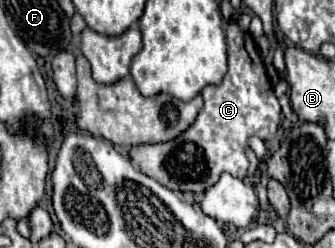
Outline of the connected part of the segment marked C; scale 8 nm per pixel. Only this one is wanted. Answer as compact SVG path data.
M230 22L226 28L228 40L228 72L220 86L206 86L202 90L204 108L200 110L194 126L166 144L132 146L128 156L144 174L158 178L164 186L178 194L194 194L212 186L226 170L236 178L244 178L248 170L248 158L244 148L248 136L256 134L262 140L270 140L280 122L280 104L272 92L270 80L264 70L264 62L256 50L252 36Z

